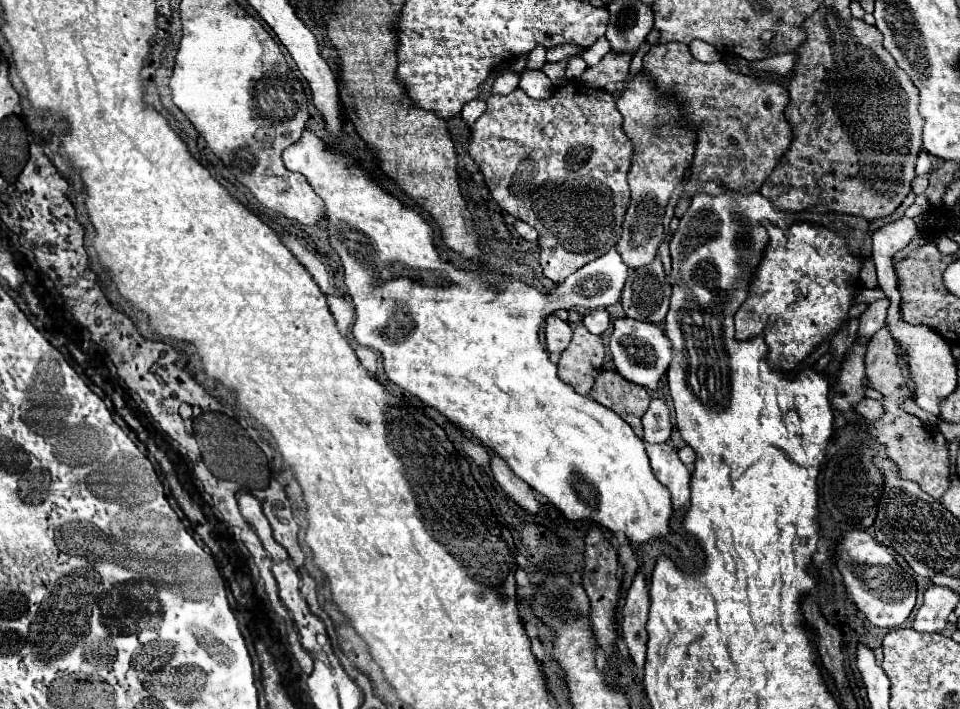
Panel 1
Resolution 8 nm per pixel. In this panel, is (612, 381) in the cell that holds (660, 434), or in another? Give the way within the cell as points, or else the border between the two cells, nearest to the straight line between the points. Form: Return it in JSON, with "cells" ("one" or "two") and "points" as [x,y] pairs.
{"cells":"two","points":[[642,438],[642,418],[645,414],[645,411],[647,411],[647,409],[649,408],[649,405],[651,404],[653,398]]}

